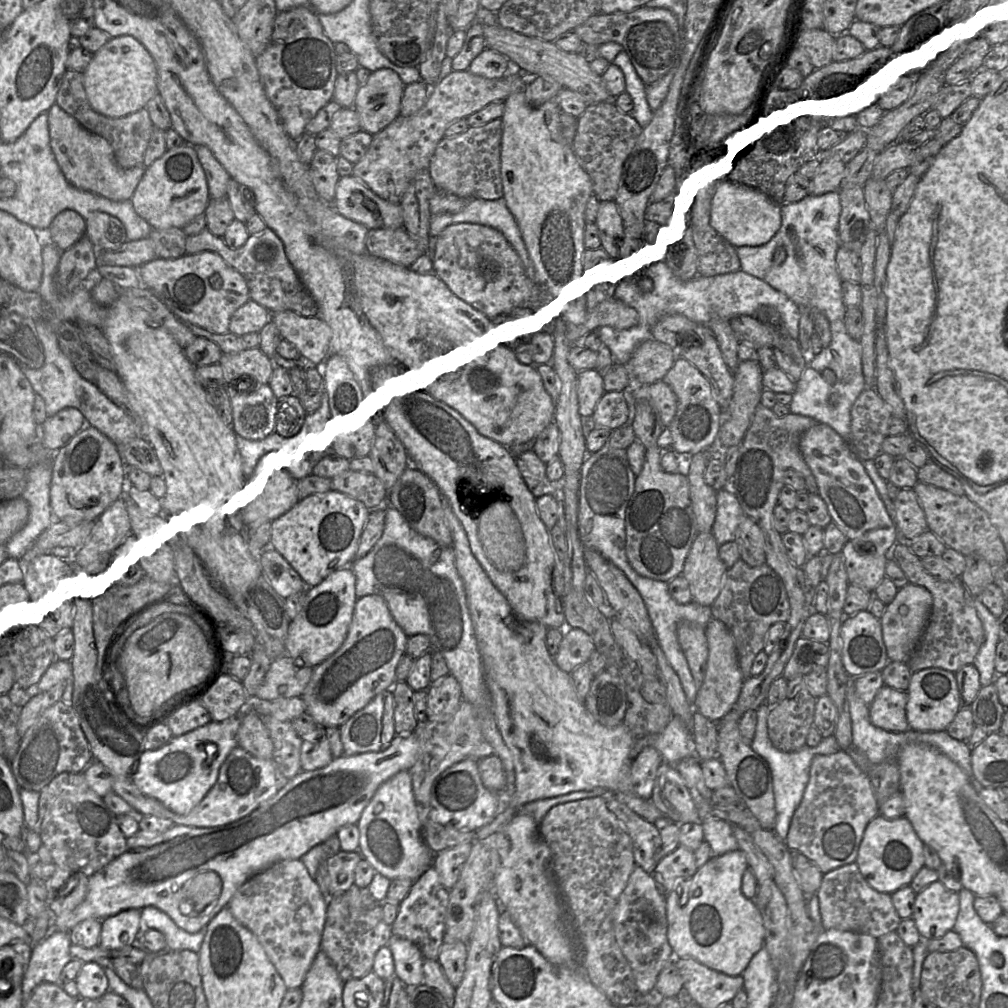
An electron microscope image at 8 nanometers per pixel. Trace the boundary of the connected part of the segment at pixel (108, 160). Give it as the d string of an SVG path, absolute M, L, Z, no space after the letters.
M56 104L48 110L47 118L51 150L70 184L112 201L120 202L132 198L146 167L142 165L130 169L122 168L107 140L83 128Z

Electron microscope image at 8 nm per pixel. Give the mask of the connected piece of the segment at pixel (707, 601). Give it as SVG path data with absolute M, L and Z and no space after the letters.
M698 533L681 573L689 584L692 602L711 606L723 587L726 571L719 557L719 544L713 534Z

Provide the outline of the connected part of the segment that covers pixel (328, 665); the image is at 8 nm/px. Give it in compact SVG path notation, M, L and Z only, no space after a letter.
M380 595L357 598L343 644L313 668L310 681L302 694L306 712L321 727L339 728L375 696L393 687L396 667L405 654L407 639Z

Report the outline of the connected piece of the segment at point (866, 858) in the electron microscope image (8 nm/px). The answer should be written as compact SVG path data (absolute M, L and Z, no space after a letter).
M878 814L865 828L854 863L871 888L880 893L892 894L908 886L924 866L923 843L905 816L887 819Z

